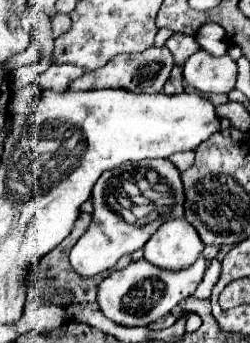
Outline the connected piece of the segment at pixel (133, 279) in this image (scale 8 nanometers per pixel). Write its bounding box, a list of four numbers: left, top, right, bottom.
[96,255,206,327]

